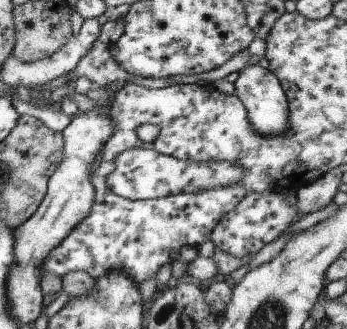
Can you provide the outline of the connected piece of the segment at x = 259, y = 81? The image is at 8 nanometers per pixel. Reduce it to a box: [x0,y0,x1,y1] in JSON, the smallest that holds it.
[232,64,288,136]

